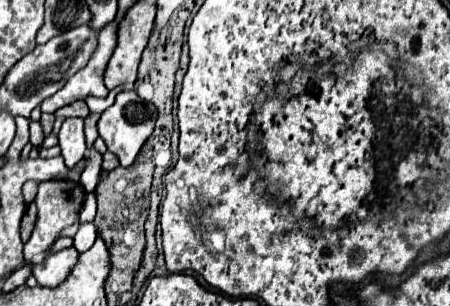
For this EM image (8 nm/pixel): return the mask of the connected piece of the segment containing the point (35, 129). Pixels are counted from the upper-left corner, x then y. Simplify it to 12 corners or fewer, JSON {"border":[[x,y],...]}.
{"border":[[40,122],[29,124],[29,141],[34,147],[44,140]]}

